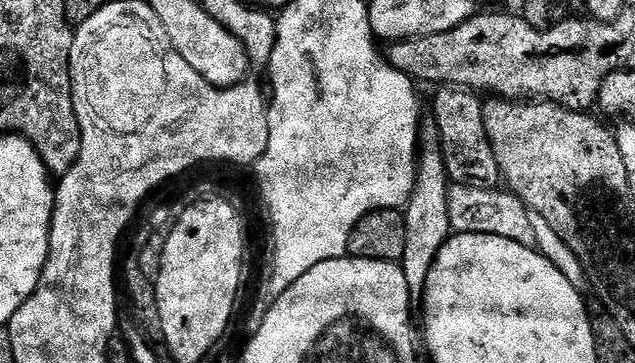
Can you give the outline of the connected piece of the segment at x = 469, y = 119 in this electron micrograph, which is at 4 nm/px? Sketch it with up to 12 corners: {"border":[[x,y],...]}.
{"border":[[466,87],[436,91],[433,122],[447,178],[496,190],[484,100]]}

